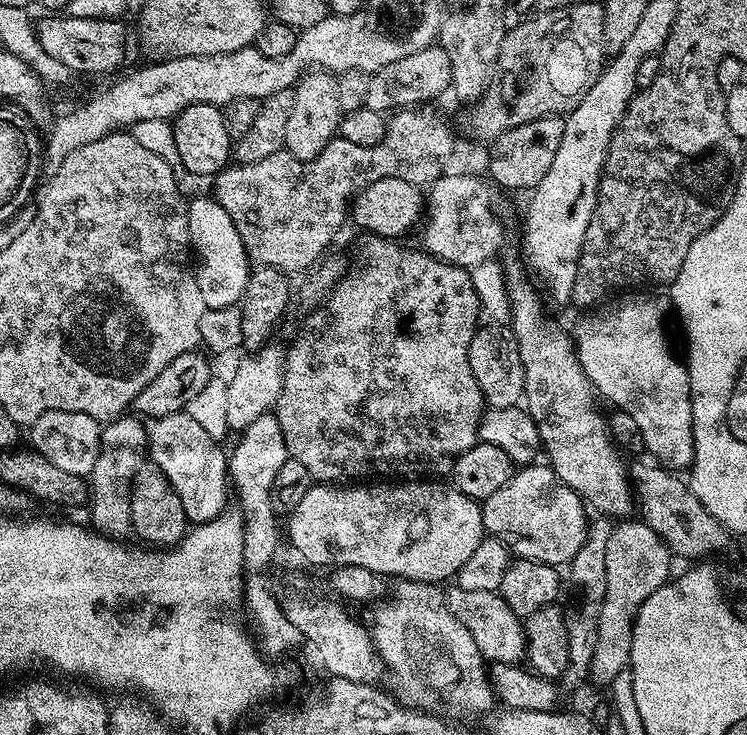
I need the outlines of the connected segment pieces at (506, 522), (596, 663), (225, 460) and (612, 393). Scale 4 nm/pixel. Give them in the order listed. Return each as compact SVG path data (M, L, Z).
M533 462L513 471L506 486L483 500L480 513L485 533L501 540L513 557L553 566L567 565L582 550L590 523L580 495L559 480L555 470L544 462Z
M624 518L613 527L610 542L606 542L604 600L596 613L596 641L588 667L591 683L611 685L612 680L629 667L638 610L650 594L668 583L673 575L672 563L674 557L664 540L643 519Z
M187 410L153 419L148 429L147 455L162 470L178 498L182 498L182 506L193 525L210 522L225 511L228 492L230 496L229 457L220 447L221 441L210 438Z
M640 290L635 294L624 294L616 300L613 304L604 302L599 305L595 310L589 311L576 324L576 332L574 331L574 343L576 345L576 357L580 359L582 370L588 375L588 380L592 383L593 389L601 397L604 396L609 400L609 405L612 408L621 408L626 410L626 414L630 414L630 418L634 418L634 422L638 422L638 430L642 430L642 438L644 439L644 448L656 460L661 460L663 467L668 470L684 470L691 469L692 459L694 458L694 434L692 433L692 395L690 394L690 382L688 381L688 369L685 361L680 360L674 353L668 349L668 332L664 327L668 324L668 312L670 316L670 300L667 295L656 296L660 294L653 294L648 290Z

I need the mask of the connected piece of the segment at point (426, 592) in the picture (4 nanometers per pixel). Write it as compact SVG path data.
M400 580L397 585L393 600L375 605L377 608L372 612L372 624L370 623L372 645L376 647L376 655L387 675L396 679L395 691L412 706L419 705L416 704L419 700L425 700L428 704L441 700L462 712L491 713L494 695L484 655L478 650L478 642L470 638L470 630L466 630L466 626L462 626L462 622L458 622L458 618L450 614L444 592L437 585L423 584L417 580Z

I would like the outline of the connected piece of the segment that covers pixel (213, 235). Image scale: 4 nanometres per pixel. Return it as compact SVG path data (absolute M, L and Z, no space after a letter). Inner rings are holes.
M211 195L191 197L187 205L188 229L192 235L190 248L198 265L195 269L196 281L202 290L205 309L235 308L248 291L250 261L246 246L231 220L231 214Z

